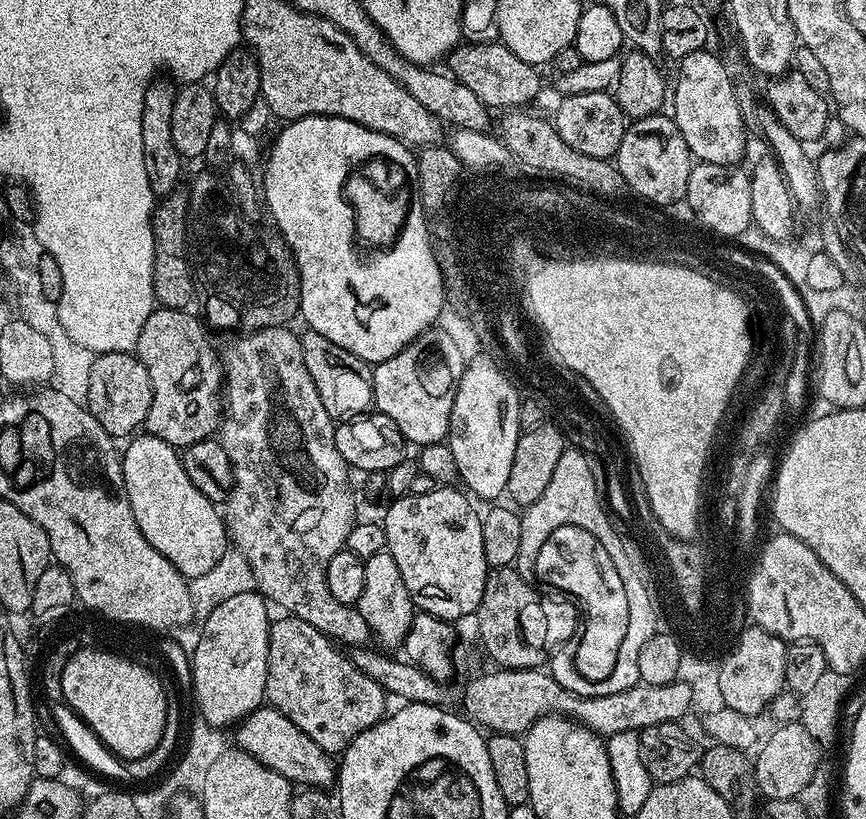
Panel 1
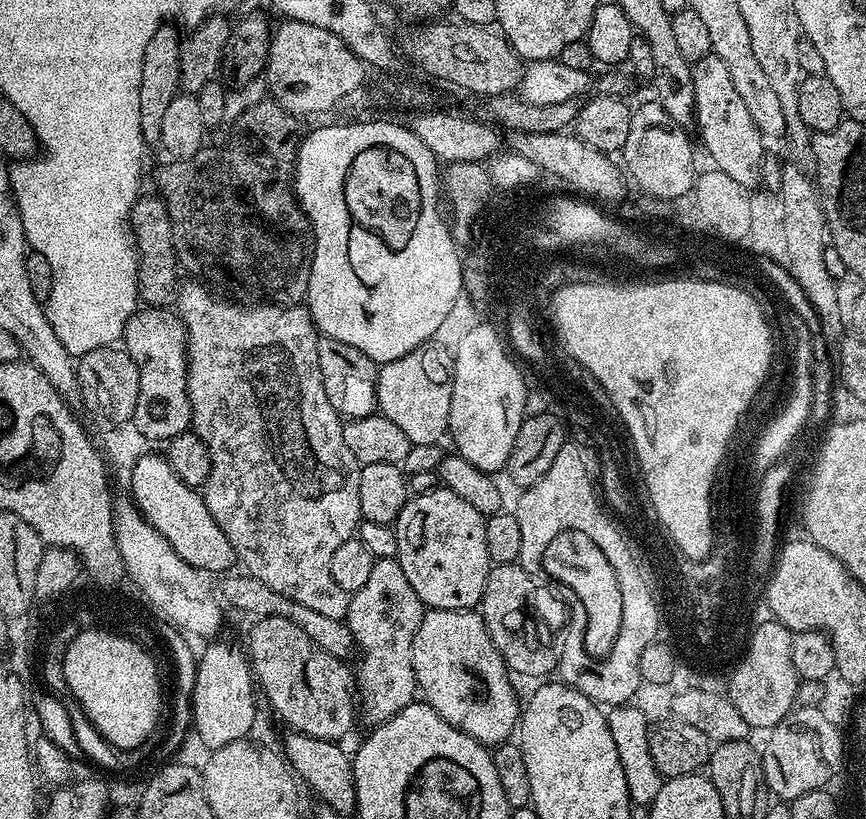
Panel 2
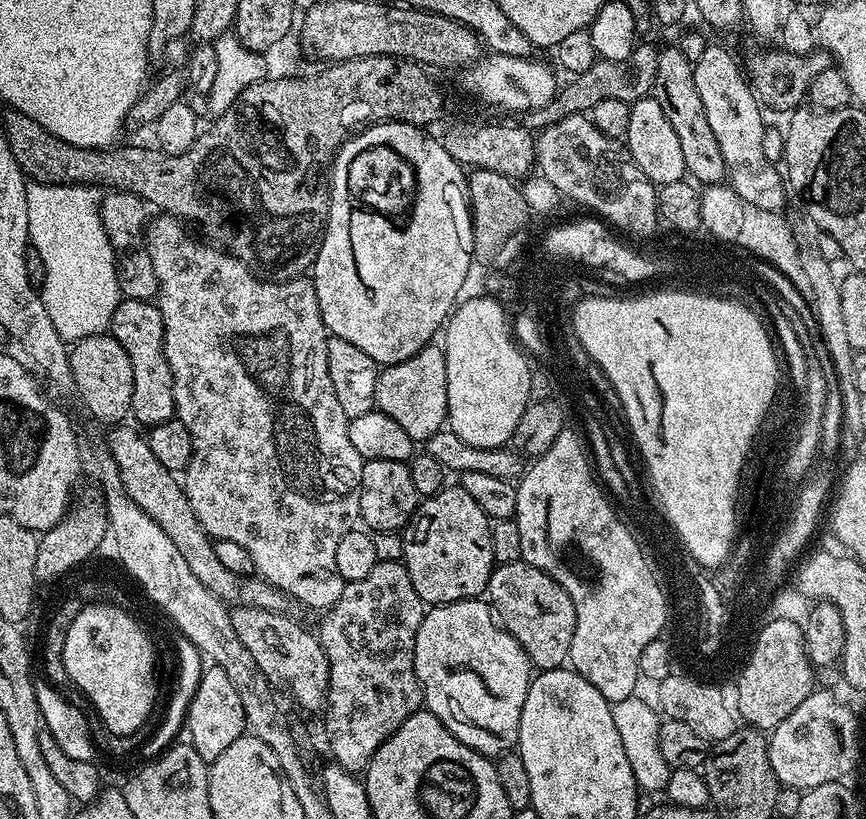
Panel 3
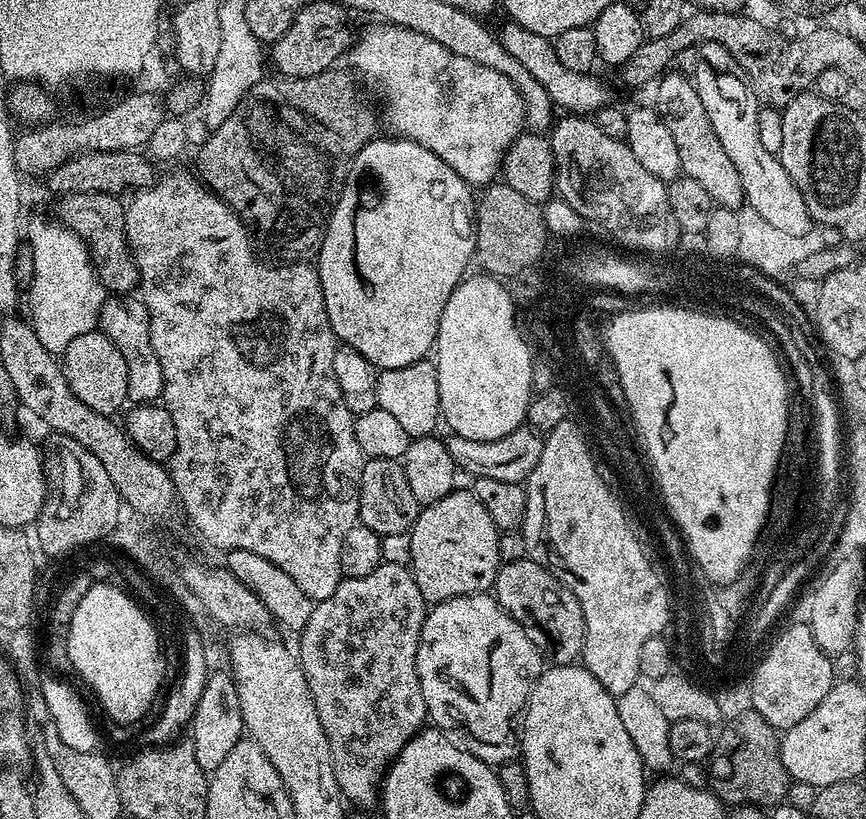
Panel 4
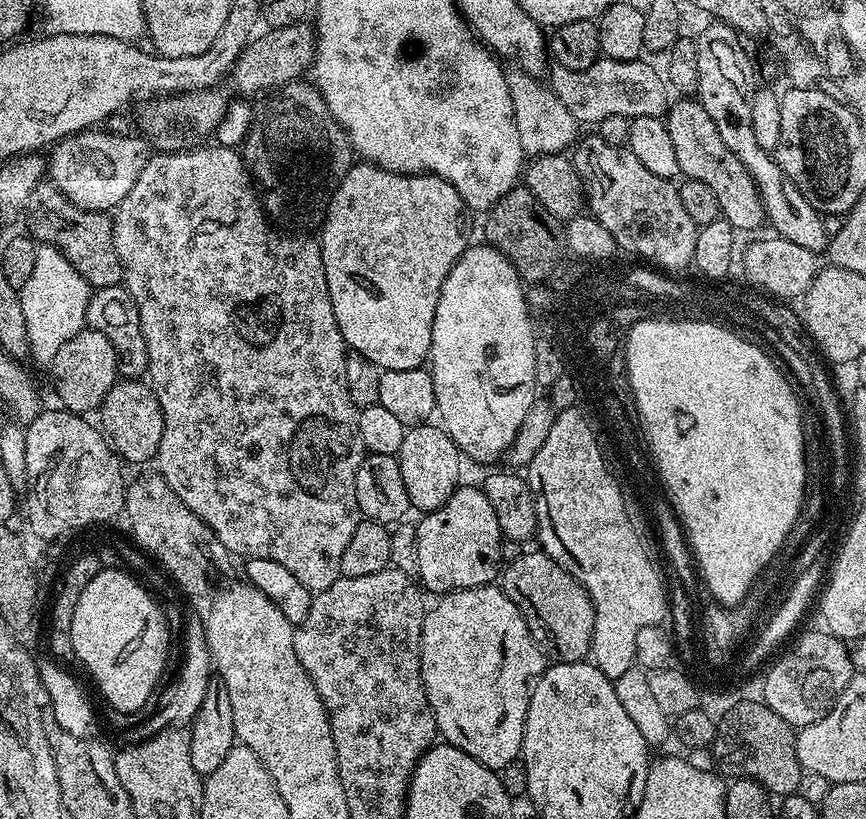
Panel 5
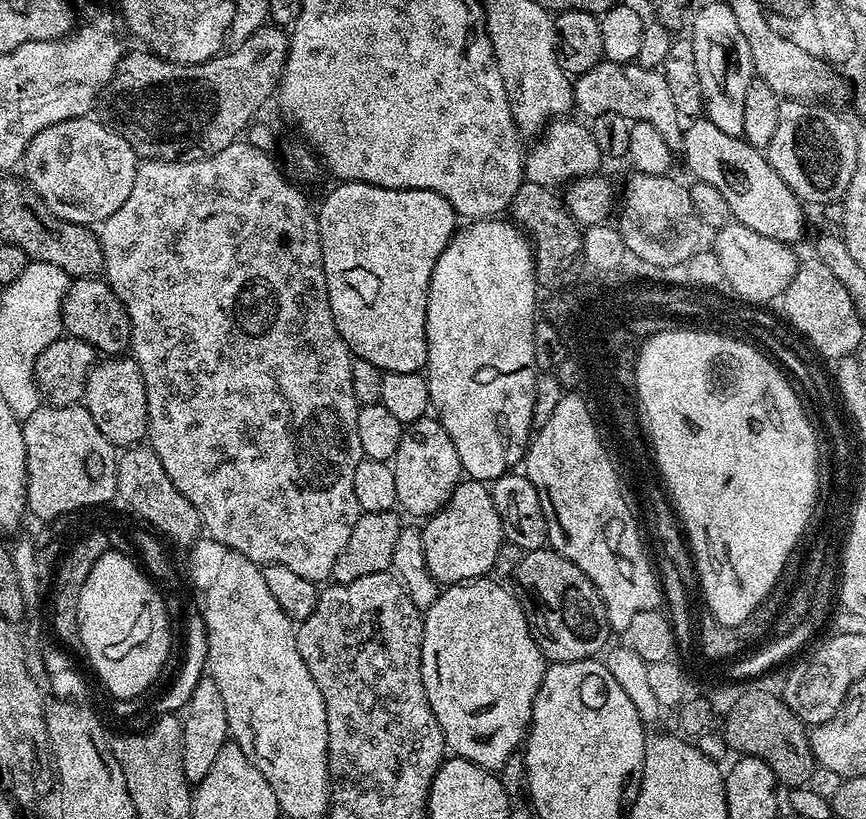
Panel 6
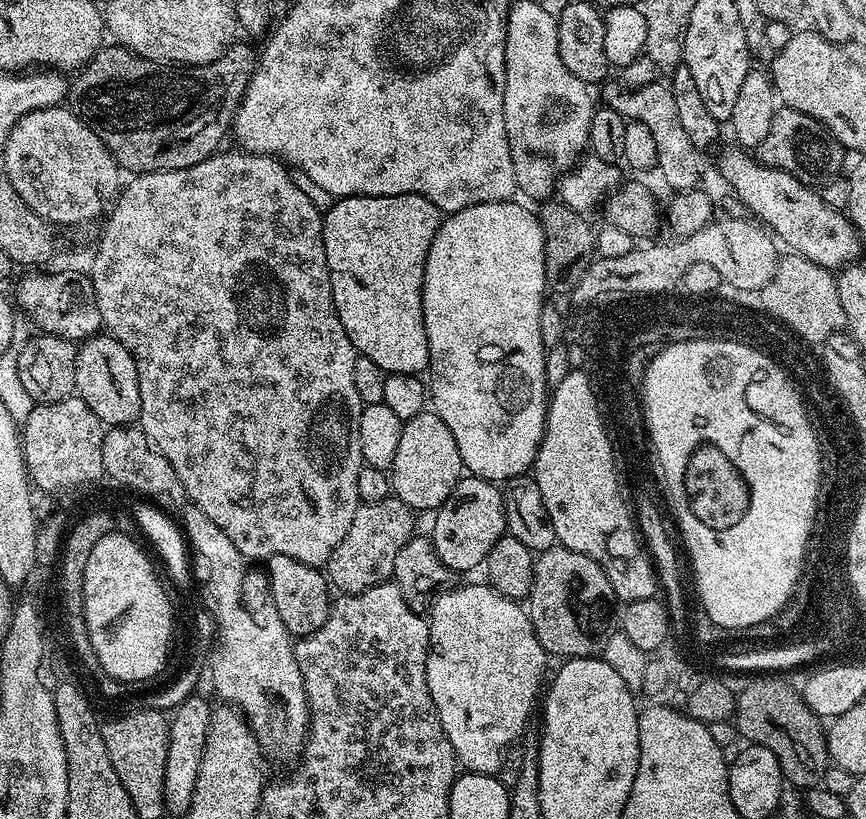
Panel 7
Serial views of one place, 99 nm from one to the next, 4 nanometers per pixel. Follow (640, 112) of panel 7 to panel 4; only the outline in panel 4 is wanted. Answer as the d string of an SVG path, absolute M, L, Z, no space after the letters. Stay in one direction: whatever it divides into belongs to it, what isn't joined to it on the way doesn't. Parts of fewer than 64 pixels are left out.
M509 20L504 24L498 30L498 39L502 46L530 70L530 75L546 90L557 109L565 108L563 111L568 114L594 114L599 108L609 107L606 81L599 80L596 74L585 74L562 66L562 62L558 62L556 57L555 43L549 37L534 34L522 25Z

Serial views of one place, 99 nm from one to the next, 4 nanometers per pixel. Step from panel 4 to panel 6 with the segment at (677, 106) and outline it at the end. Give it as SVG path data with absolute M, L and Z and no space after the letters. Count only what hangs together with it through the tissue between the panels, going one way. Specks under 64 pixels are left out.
M696 118L684 129L683 156L685 166L693 172L692 176L697 181L709 183L726 198L729 214L735 223L750 226L750 230L754 230L754 234L762 234L762 238L774 238L789 246L795 245L795 240L803 238L805 205L794 194L794 190L790 190L790 186L778 178L774 166L768 164L768 157L761 149L750 146L741 137L722 134L722 130L718 130L718 126L714 126L714 122L707 118Z

